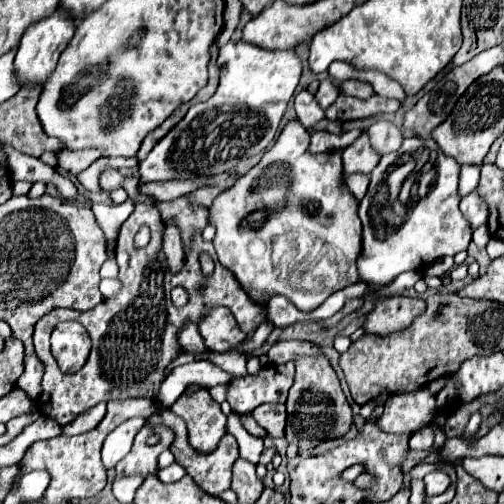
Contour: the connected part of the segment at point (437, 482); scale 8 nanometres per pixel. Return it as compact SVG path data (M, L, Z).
M432 471L424 477L424 483L426 483L426 495L434 497L434 495L440 495L448 489L450 477L444 471Z

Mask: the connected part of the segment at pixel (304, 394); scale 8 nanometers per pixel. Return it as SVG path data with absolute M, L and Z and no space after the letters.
M294 357L296 377L290 387L290 395L286 401L288 425L286 425L286 441L296 443L300 451L314 449L320 441L338 439L348 433L354 423L352 407L346 395L340 389L340 381L326 357Z

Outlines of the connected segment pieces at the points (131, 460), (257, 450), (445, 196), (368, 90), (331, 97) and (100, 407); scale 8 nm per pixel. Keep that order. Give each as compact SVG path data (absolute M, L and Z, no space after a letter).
M144 425L132 445L132 451L128 453L128 457L124 457L120 461L120 465L116 465L116 473L120 477L126 475L140 475L140 477L148 477L148 475L156 475L158 473L158 455L170 447L170 443L174 441L174 432L168 427L159 427L160 441L156 445L148 445L146 439L150 435L156 433L156 429Z
M232 413L228 417L228 433L232 433L240 445L240 457L246 457L248 461L252 463L258 463L258 457L262 453L262 439L260 437L254 437L250 435L242 423L240 423L240 417L236 413Z
M406 137L398 151L380 159L378 167L374 167L370 173L370 187L360 201L358 211L362 221L362 251L356 265L362 281L390 283L404 271L424 271L436 259L468 249L472 229L458 209L458 173L458 161L444 155L434 139Z
M346 79L346 81L342 81L340 91L346 93L346 95L352 95L352 97L360 97L360 99L368 99L368 97L374 95L372 85L364 83L364 81L358 81L358 79Z
M322 79L320 81L320 87L316 91L316 101L318 101L318 105L322 109L328 109L336 101L338 95L340 95L340 91L338 91L338 87L330 79Z
M98 403L98 405L90 407L88 411L80 413L72 423L64 425L64 427L62 427L62 433L64 433L64 435L78 435L78 433L90 431L90 429L94 429L94 427L102 421L104 413L106 413L106 403Z

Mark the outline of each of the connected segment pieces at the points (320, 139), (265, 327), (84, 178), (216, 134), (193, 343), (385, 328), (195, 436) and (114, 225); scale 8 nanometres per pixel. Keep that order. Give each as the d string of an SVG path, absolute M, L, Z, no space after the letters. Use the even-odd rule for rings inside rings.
M352 129L344 135L332 135L328 131L314 131L312 133L312 143L310 143L310 151L312 153L324 153L324 151L336 151L336 149L344 149L348 145L352 145L358 137L362 135L362 129Z
M264 321L264 323L250 335L250 339L248 339L244 345L240 345L240 349L242 349L246 355L250 355L254 349L258 349L258 347L266 341L266 337L270 335L272 329L274 329L274 325L272 325L270 321Z
M101 157L92 163L86 170L78 175L78 181L89 191L100 193L99 176L106 168L131 168L136 163L136 157Z
M230 41L220 49L218 55L218 69L220 69L220 85L218 93L206 101L196 103L188 109L184 119L164 135L150 155L140 163L140 181L168 181L168 179L192 179L192 177L210 177L216 173L224 173L236 167L242 159L248 159L260 151L264 151L270 141L278 133L280 119L284 115L286 103L296 91L296 85L302 75L300 59L294 51L266 51L256 45L244 41Z
M190 323L184 331L180 331L180 345L186 349L186 353L192 353L192 355L204 355L204 353L210 353L208 347L204 345L204 339L200 339L200 333L198 333L198 327L194 323Z
M394 295L388 299L382 299L374 311L368 315L364 329L366 333L376 335L388 335L398 333L398 329L406 329L420 313L424 313L426 301L420 297L402 297Z
M208 389L184 393L174 401L168 411L186 421L188 441L198 453L212 453L226 433L226 415L220 405L210 397Z
M128 197L127 200L124 201L124 203L120 203L120 205L100 205L100 203L94 203L94 205L92 205L94 215L96 215L98 224L102 227L104 235L106 235L106 242L108 244L118 237L120 225L131 215L135 204L136 203L132 203L132 199Z

